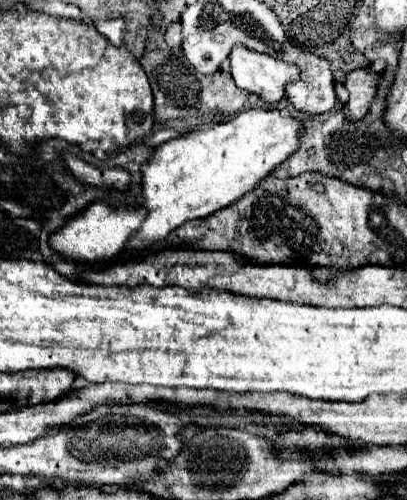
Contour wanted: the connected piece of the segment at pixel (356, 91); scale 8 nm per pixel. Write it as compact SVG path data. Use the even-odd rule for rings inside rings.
M368 68L354 70L348 74L344 82L344 86L350 92L350 98L344 106L348 120L360 120L370 110L378 92L378 84L380 84L380 74Z

